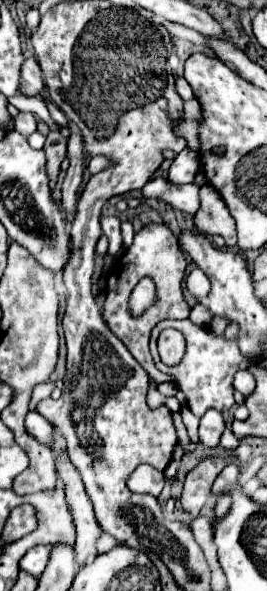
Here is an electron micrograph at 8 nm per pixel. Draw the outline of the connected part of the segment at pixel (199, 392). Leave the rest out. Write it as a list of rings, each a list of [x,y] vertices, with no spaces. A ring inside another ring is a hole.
[[[190,319],[184,321],[160,321],[152,329],[150,336],[150,353],[154,357],[156,367],[166,373],[172,375],[176,379],[177,386],[184,391],[186,395],[186,403],[190,407],[190,411],[196,417],[202,417],[208,409],[216,409],[220,413],[228,411],[236,401],[234,401],[234,375],[240,369],[246,369],[246,365],[250,365],[250,361],[246,361],[246,357],[242,357],[242,351],[238,349],[238,343],[234,339],[226,339],[224,335],[214,335],[208,327],[201,328],[196,326]],[[169,327],[175,327],[183,333],[186,339],[186,351],[182,361],[176,367],[168,367],[160,361],[159,353],[156,351],[156,339],[158,339],[162,330]]]

